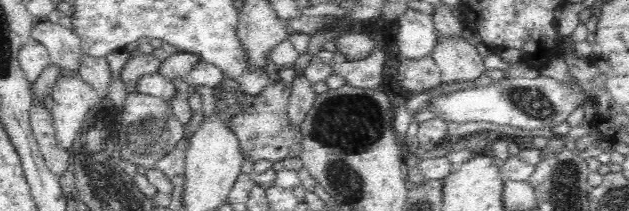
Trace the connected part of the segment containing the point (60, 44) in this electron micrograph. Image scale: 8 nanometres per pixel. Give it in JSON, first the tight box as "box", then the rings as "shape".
{"box":[32,20,81,71],"shape":[[[46,20],[36,21],[32,37],[49,51],[52,65],[60,70],[77,71],[81,69],[81,41],[71,28],[65,28]]]}

